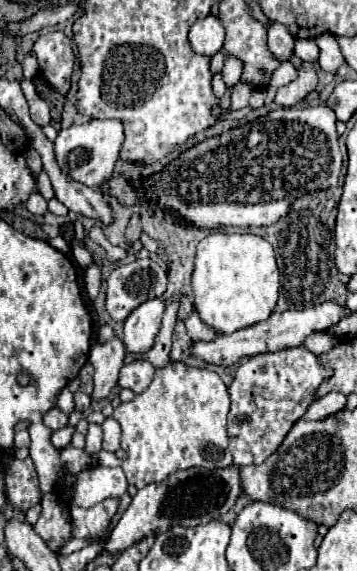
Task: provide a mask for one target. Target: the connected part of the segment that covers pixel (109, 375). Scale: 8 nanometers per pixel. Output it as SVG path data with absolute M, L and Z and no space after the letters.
M114 339L98 349L90 349L90 363L94 365L94 391L92 391L92 401L100 401L108 397L112 387L118 381L118 371L122 367L124 359L124 343Z

